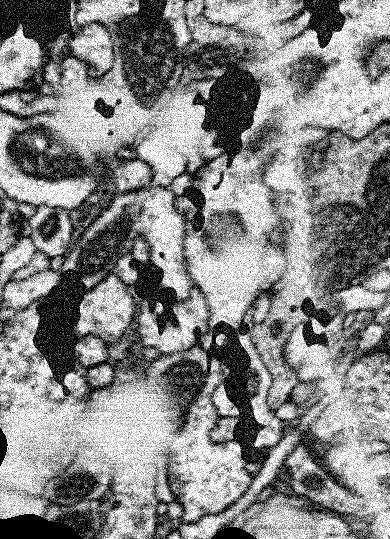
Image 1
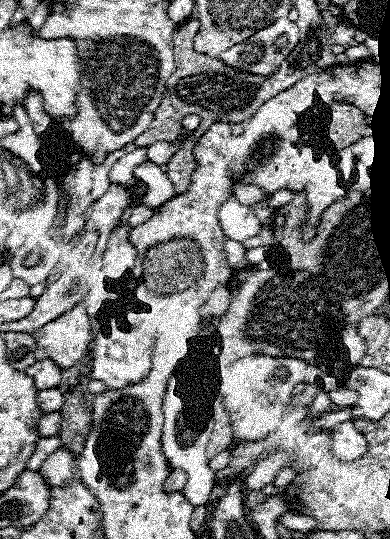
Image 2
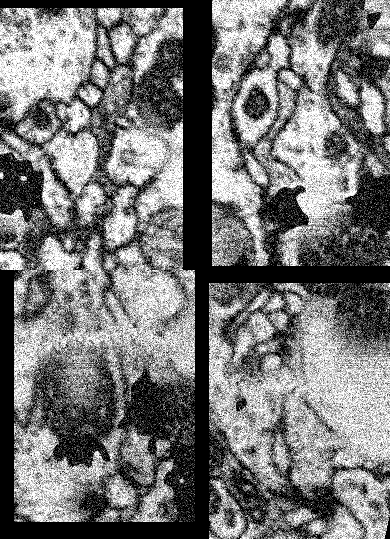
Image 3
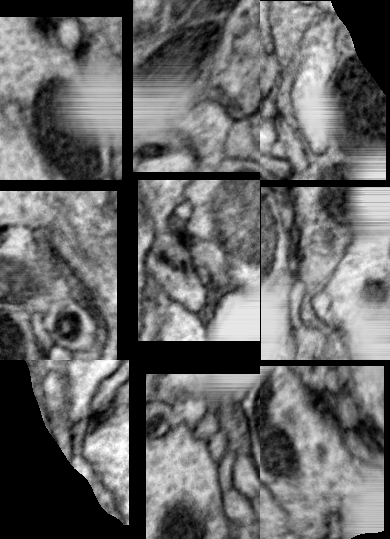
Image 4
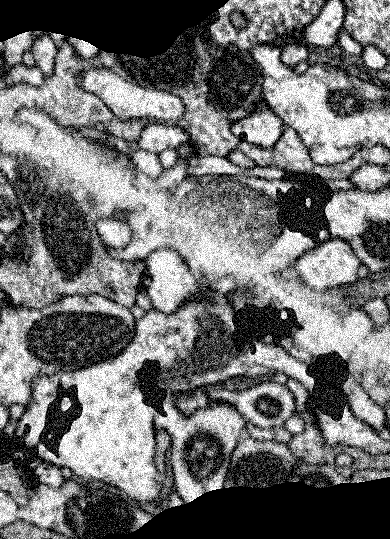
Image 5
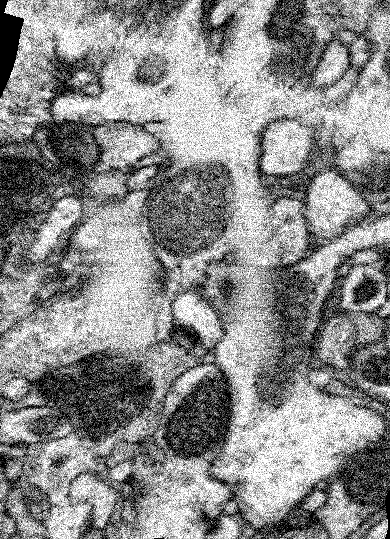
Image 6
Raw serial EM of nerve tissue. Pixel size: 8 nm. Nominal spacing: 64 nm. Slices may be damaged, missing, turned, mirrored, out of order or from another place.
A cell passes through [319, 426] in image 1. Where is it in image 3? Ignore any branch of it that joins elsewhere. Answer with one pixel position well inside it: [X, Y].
[345, 87]

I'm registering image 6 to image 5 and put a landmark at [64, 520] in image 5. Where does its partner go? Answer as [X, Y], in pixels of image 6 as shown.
[360, 506]

